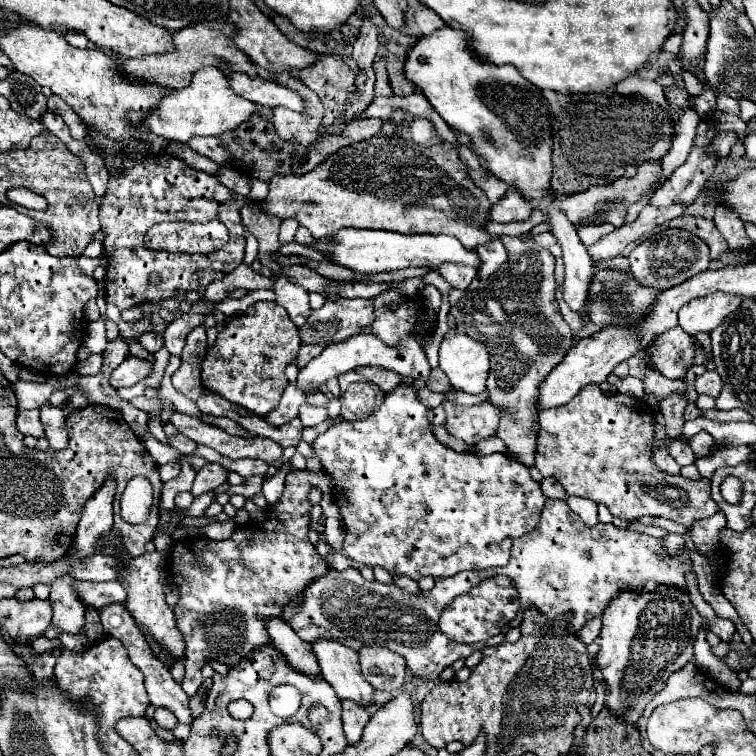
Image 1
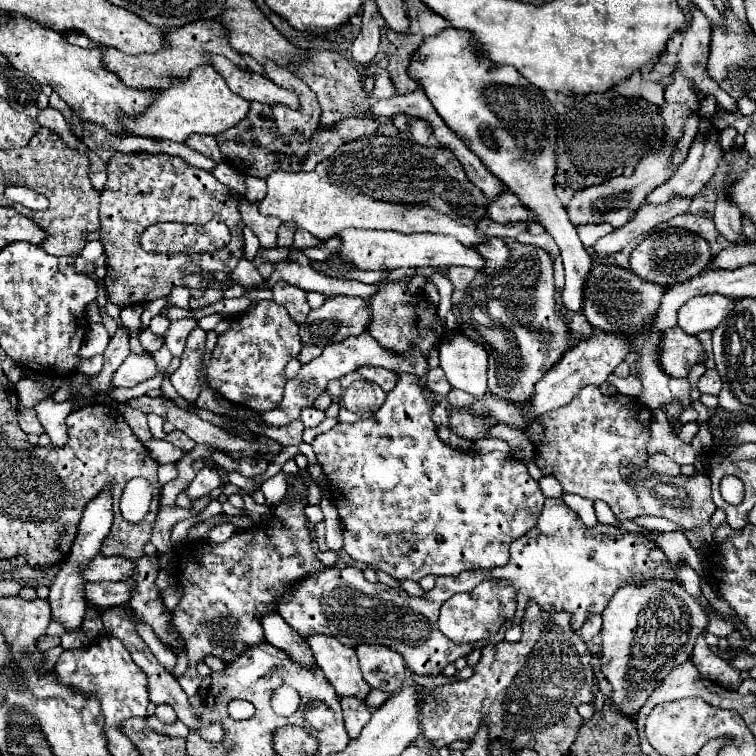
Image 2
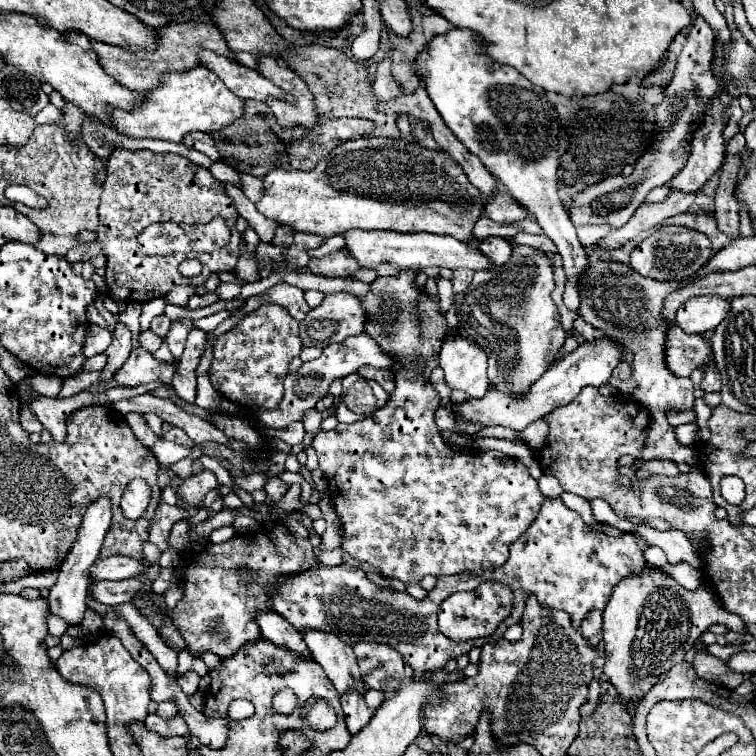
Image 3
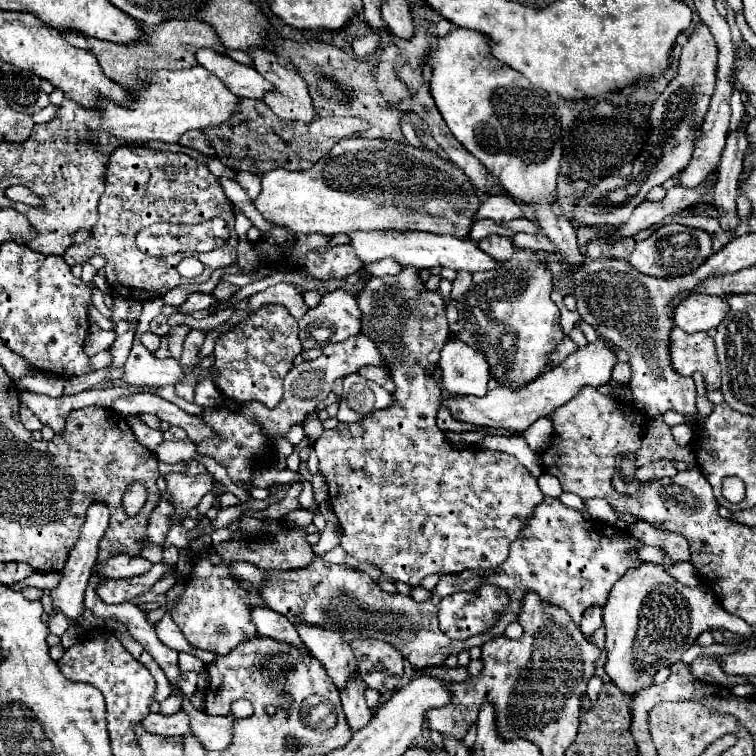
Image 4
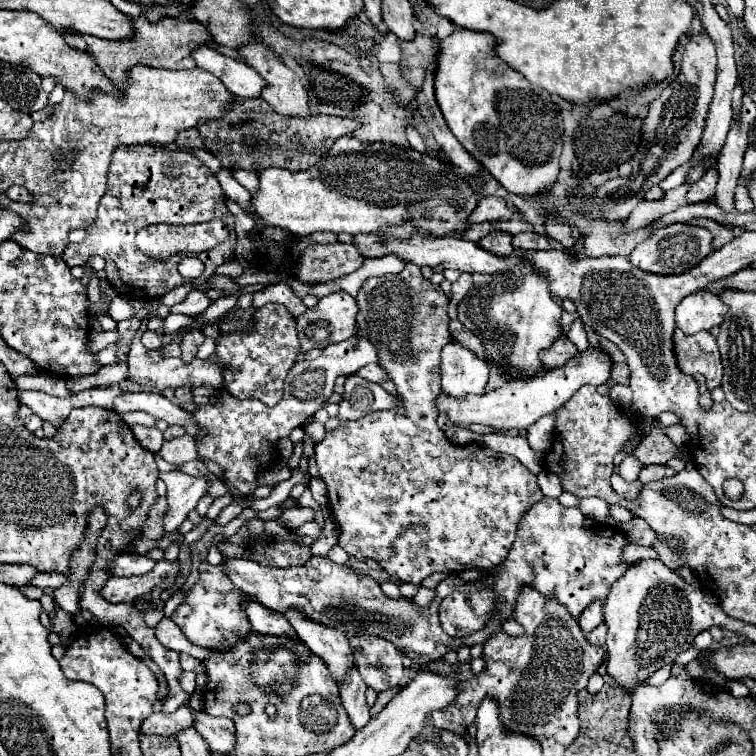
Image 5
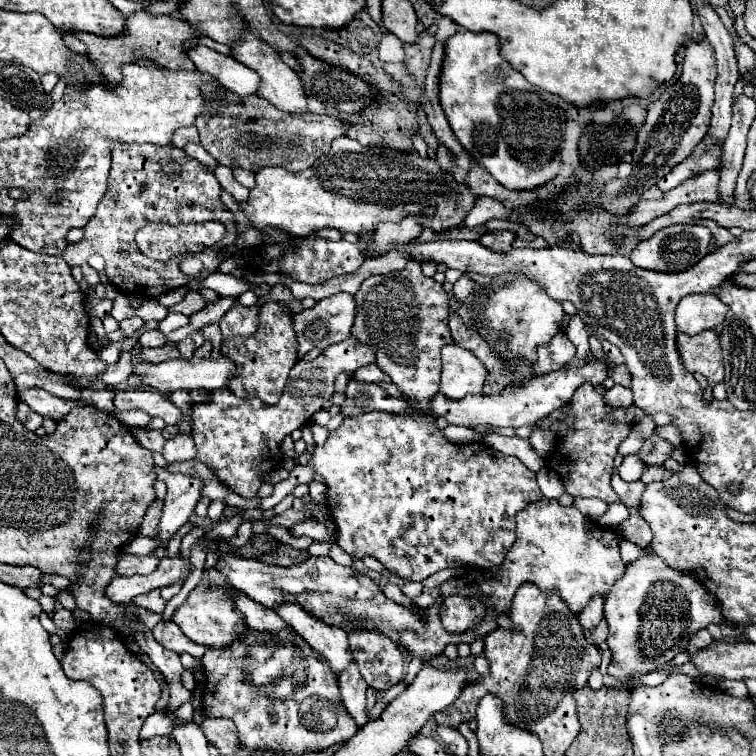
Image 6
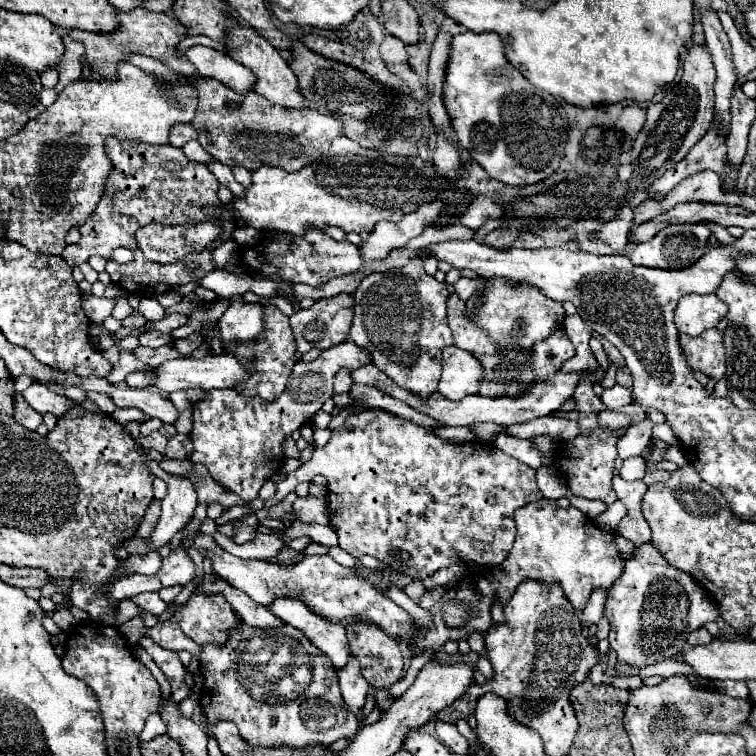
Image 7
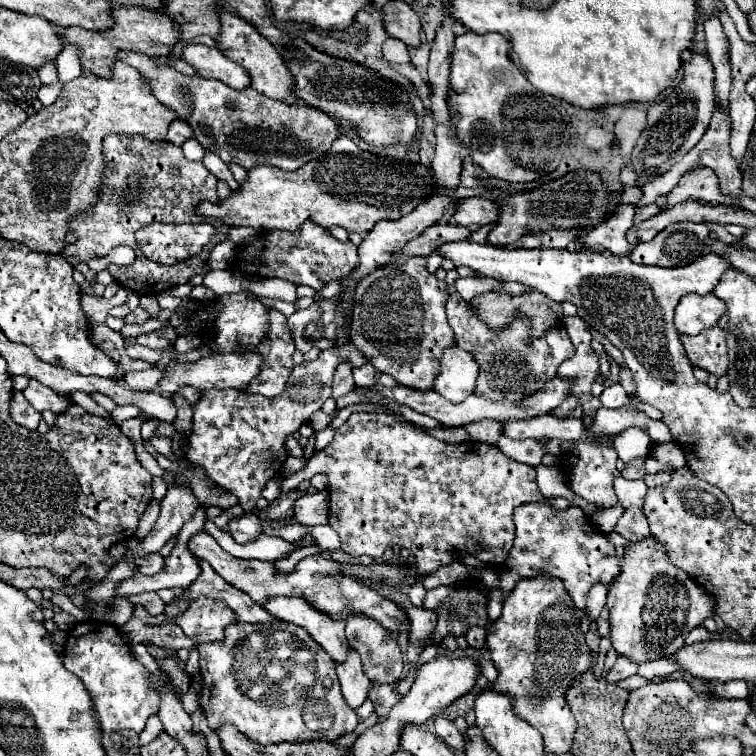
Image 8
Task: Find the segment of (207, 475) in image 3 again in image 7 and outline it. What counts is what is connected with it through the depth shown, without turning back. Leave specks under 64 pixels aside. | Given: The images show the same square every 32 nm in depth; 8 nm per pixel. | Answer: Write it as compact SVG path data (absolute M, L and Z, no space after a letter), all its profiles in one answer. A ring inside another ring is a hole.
M150 462L148 466L154 472L154 476L162 478L168 484L168 494L162 500L162 516L158 520L154 534L150 536L152 550L158 550L166 542L170 542L170 538L178 530L182 530L186 522L192 518L194 508L198 504L198 494L190 478L168 474L156 462Z

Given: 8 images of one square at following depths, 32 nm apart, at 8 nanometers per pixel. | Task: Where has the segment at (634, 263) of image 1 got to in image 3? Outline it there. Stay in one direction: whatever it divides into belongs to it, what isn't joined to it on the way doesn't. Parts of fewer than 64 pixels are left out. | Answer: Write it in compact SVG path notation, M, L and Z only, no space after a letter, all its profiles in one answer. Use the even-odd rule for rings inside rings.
M662 226L654 230L646 240L642 240L630 256L630 266L640 272L642 276L648 276L652 280L670 282L670 280L688 280L692 278L712 256L710 240L696 230L684 228L684 226Z

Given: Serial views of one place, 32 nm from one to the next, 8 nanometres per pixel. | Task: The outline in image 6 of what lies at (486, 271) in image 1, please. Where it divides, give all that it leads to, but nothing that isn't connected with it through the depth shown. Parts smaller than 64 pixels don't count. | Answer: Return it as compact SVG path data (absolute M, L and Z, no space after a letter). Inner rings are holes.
M502 230L488 232L480 238L480 242L486 248L492 248L494 252L510 252L512 250L512 240L514 240L514 234L512 232L502 232Z

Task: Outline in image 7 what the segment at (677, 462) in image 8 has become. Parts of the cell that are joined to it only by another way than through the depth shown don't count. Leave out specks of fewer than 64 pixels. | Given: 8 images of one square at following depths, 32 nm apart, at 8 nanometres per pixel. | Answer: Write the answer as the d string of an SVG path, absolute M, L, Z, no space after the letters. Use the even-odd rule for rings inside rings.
M670 446L670 448L668 448L668 452L664 454L664 458L666 458L666 460L676 462L680 468L688 464L688 460L686 460L686 456L684 456L684 452L682 452L682 448L680 448L680 446Z

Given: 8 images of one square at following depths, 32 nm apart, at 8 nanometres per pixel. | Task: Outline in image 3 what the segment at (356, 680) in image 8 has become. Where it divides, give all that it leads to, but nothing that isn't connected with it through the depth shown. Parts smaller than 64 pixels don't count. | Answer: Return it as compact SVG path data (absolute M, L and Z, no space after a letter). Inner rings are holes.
M348 692L342 696L342 710L346 716L346 728L354 736L360 732L372 718L372 710L366 706L364 698L358 692Z

